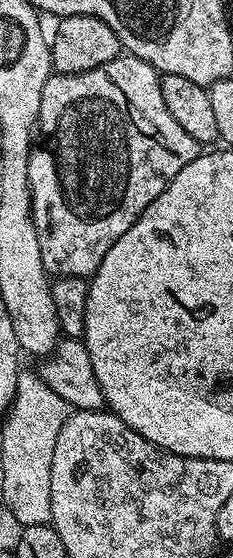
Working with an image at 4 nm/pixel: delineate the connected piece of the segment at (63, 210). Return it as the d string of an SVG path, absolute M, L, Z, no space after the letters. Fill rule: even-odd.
M120 55L113 58L109 63L101 63L101 67L93 67L84 73L55 73L45 83L41 91L41 107L37 118L37 144L32 148L30 157L27 158L27 178L31 189L31 218L37 231L37 239L41 243L41 259L48 274L56 278L81 277L90 278L97 271L105 251L137 223L149 203L169 187L169 183L181 171L181 167L189 167L193 159L197 159L201 152L201 146L173 115L169 115L169 107L165 107L165 95L161 95L161 74L158 69L153 68L149 63L130 55Z

